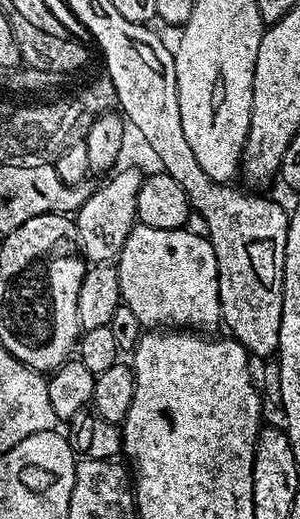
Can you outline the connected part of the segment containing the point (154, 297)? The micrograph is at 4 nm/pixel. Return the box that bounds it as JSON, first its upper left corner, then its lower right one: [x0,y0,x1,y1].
[116,224,222,332]

